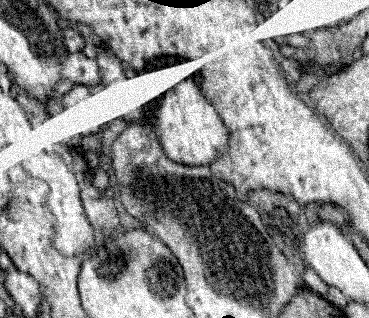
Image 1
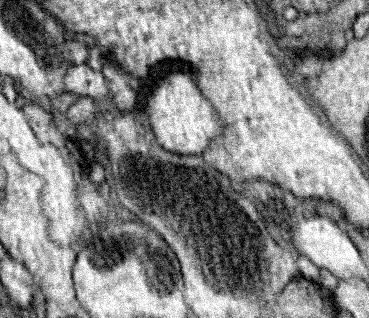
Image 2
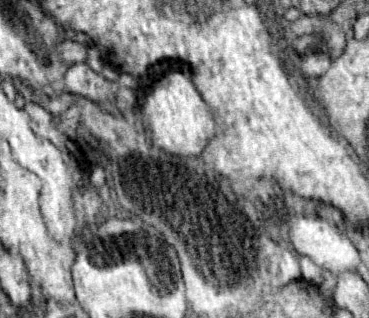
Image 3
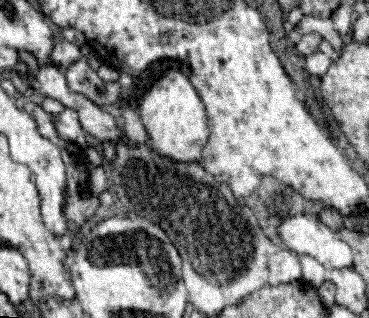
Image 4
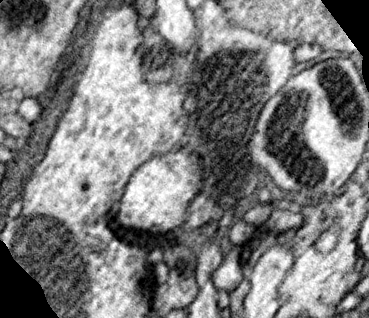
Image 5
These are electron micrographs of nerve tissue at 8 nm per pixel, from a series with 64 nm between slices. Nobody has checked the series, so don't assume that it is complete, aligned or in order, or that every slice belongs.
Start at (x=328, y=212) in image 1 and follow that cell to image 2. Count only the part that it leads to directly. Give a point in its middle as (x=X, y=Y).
(x=328, y=209)

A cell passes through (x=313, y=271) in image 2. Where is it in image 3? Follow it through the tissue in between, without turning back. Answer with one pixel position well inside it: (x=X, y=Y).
(x=311, y=272)

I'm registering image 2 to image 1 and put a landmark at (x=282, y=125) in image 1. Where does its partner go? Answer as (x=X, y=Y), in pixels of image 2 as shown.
(x=278, y=118)

